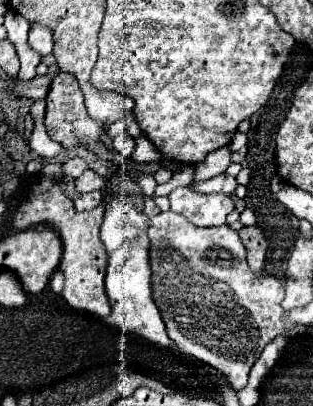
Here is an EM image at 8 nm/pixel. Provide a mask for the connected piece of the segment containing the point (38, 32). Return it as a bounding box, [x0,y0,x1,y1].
[29,25,53,55]

